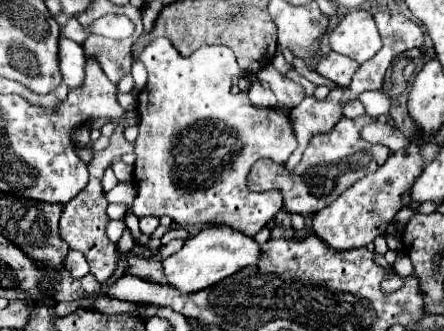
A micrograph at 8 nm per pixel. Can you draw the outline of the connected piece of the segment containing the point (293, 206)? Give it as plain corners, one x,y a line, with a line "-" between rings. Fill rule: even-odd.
345,117
333,127
329,135
313,137
295,173
287,173
281,165
273,163
271,159
259,159
247,177
249,189
251,191
281,189
289,213
301,213
303,217
307,217
311,213
321,211
323,207
333,203
345,189
349,189
355,181
365,177
367,173
377,171
389,157
387,147
367,143
359,137
359,125
361,125
361,117
357,119

